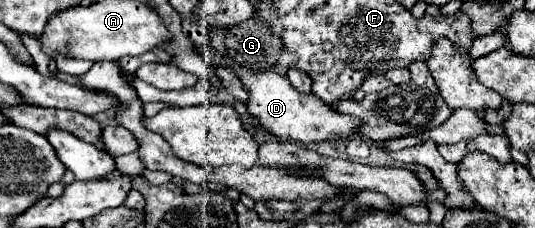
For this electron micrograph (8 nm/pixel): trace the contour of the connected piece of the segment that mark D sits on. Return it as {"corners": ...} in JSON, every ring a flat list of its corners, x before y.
{"corners":[[231,65,231,71,241,79,241,83,249,93,249,103,247,103,249,113,259,121,259,125,265,131,273,133,279,139,303,141,303,143,343,139,343,137,351,137,355,127,361,125,355,117,337,113,313,93,303,95,295,91,295,87,289,83,285,75,279,75,275,71,249,71,237,65]]}

